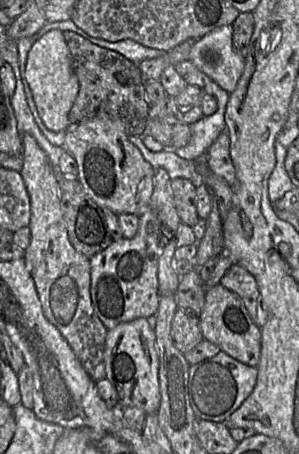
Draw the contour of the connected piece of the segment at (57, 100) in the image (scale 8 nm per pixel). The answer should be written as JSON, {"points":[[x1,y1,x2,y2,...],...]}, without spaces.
{"points":[[50,30,31,46,25,66,25,79,44,125,55,132,67,131,70,127,69,111,78,95,79,81,72,68,70,50,62,31]]}

